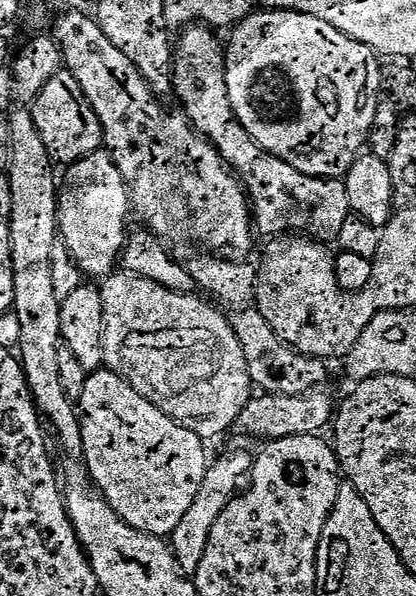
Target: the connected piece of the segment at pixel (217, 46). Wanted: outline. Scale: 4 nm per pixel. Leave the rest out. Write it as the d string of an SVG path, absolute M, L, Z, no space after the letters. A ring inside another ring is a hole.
M195 24L184 31L185 34L175 46L173 60L173 89L178 98L180 109L189 118L189 124L216 148L225 161L225 165L241 180L251 203L251 213L255 223L256 233L261 234L289 234L285 236L308 236L322 244L332 243L332 238L344 235L345 221L351 218L349 197L344 181L331 178L312 178L279 160L274 154L269 154L237 122L237 117L231 106L227 90L227 76L225 75L225 51L223 42L216 38L212 29L204 25Z

